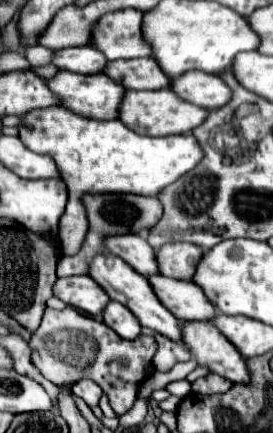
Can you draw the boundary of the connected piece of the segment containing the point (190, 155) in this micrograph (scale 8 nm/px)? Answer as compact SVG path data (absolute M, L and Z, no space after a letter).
M52 107L52 109L34 109L32 113L26 113L22 119L22 125L18 127L18 137L24 139L24 145L36 153L48 153L54 157L64 183L68 185L68 205L60 219L60 243L64 255L76 255L80 251L80 241L84 241L84 233L88 231L88 225L84 221L84 205L80 205L80 193L136 193L136 195L158 195L164 187L192 171L202 159L204 149L196 141L194 135L168 135L168 137L148 137L140 135L132 129L128 129L122 121L98 121L82 117L66 107Z

